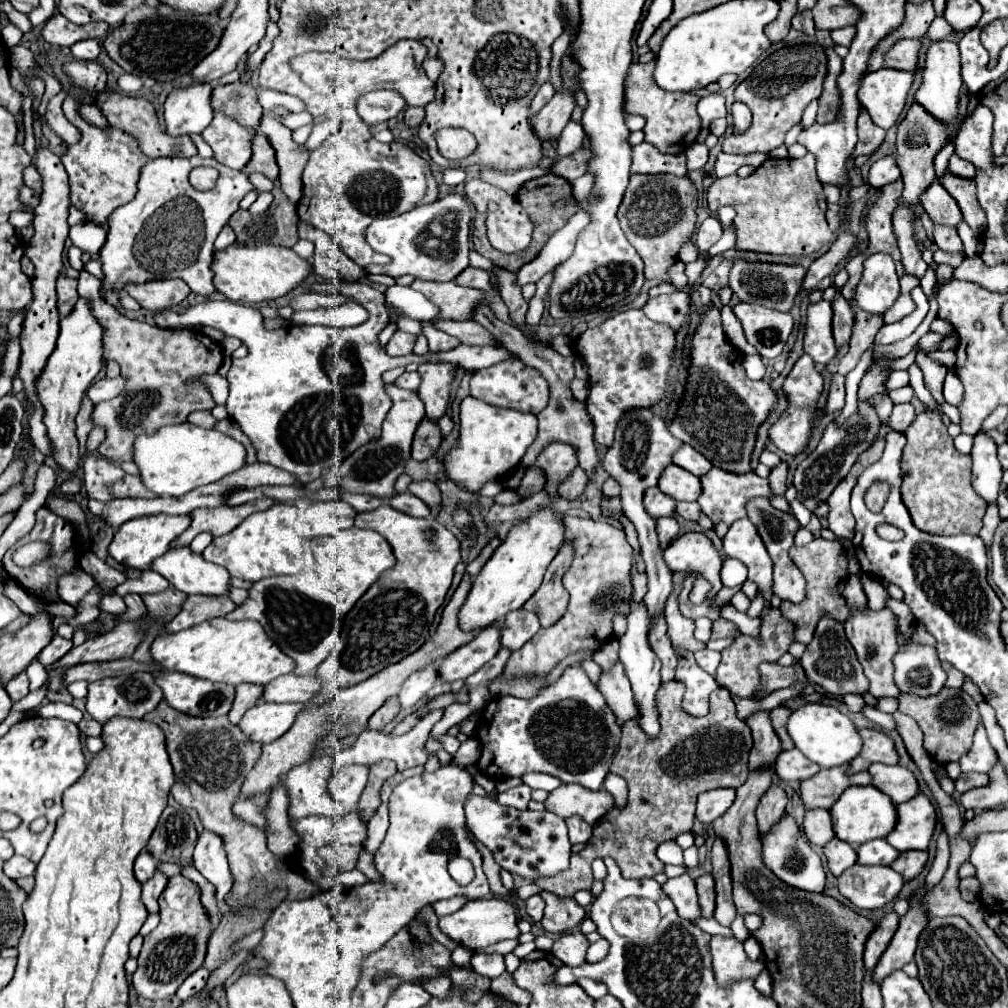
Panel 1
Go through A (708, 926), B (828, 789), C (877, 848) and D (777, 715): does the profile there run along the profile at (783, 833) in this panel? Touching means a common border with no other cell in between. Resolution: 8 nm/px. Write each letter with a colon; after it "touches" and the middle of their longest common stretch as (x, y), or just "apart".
A: apart
B: apart
C: apart
D: apart

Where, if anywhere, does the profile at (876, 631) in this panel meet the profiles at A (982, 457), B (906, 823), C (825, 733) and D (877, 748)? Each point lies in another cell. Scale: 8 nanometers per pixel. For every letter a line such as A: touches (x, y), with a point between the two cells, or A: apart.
A: apart
B: apart
C: apart
D: apart

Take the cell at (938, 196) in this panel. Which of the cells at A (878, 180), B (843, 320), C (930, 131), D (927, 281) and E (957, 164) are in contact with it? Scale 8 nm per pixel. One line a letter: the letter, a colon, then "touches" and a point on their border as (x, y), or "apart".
A: apart
B: apart
C: touches (924, 190)
D: apart
E: apart

